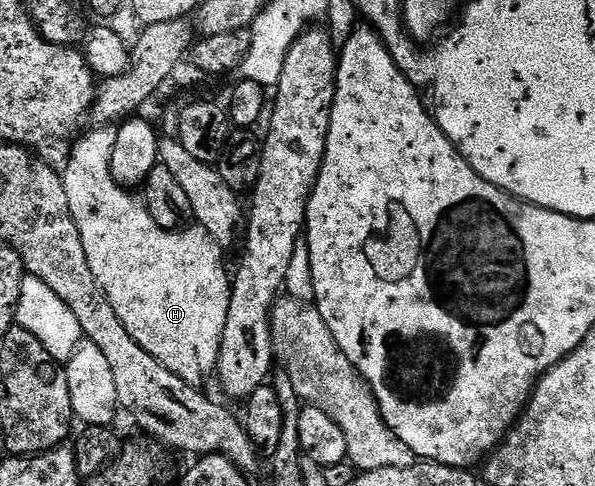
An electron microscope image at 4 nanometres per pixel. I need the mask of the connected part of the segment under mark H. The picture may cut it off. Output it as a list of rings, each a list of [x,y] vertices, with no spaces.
[[[103,124],[97,127],[93,132],[89,133],[77,147],[69,154],[69,167],[63,170],[65,187],[67,188],[67,204],[71,204],[71,216],[75,220],[75,224],[81,233],[83,240],[83,252],[87,252],[87,264],[91,264],[91,272],[95,276],[95,280],[100,284],[101,291],[107,296],[107,300],[111,304],[111,308],[115,308],[115,316],[119,316],[119,320],[123,320],[123,328],[127,328],[127,332],[131,332],[131,336],[135,340],[135,344],[139,344],[139,348],[146,350],[151,356],[155,356],[155,360],[159,360],[159,364],[163,364],[171,372],[175,372],[175,376],[179,376],[179,380],[183,380],[187,384],[201,388],[206,384],[205,381],[210,377],[214,377],[217,369],[217,361],[221,355],[221,341],[223,340],[223,328],[227,324],[227,308],[229,307],[229,291],[231,289],[230,271],[225,271],[225,258],[223,248],[218,244],[206,230],[200,228],[185,228],[180,232],[176,230],[164,230],[159,228],[159,224],[155,224],[155,220],[151,220],[149,210],[146,208],[144,201],[133,192],[127,191],[120,186],[114,179],[111,172],[111,159],[115,150],[115,140],[118,138],[117,126],[113,124]]]

